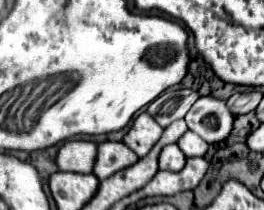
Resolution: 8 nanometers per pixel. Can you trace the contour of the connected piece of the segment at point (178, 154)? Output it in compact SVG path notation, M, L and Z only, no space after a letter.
M178 144L166 146L160 154L160 170L172 170L172 172L180 172L186 166L186 156L184 152L178 148Z

